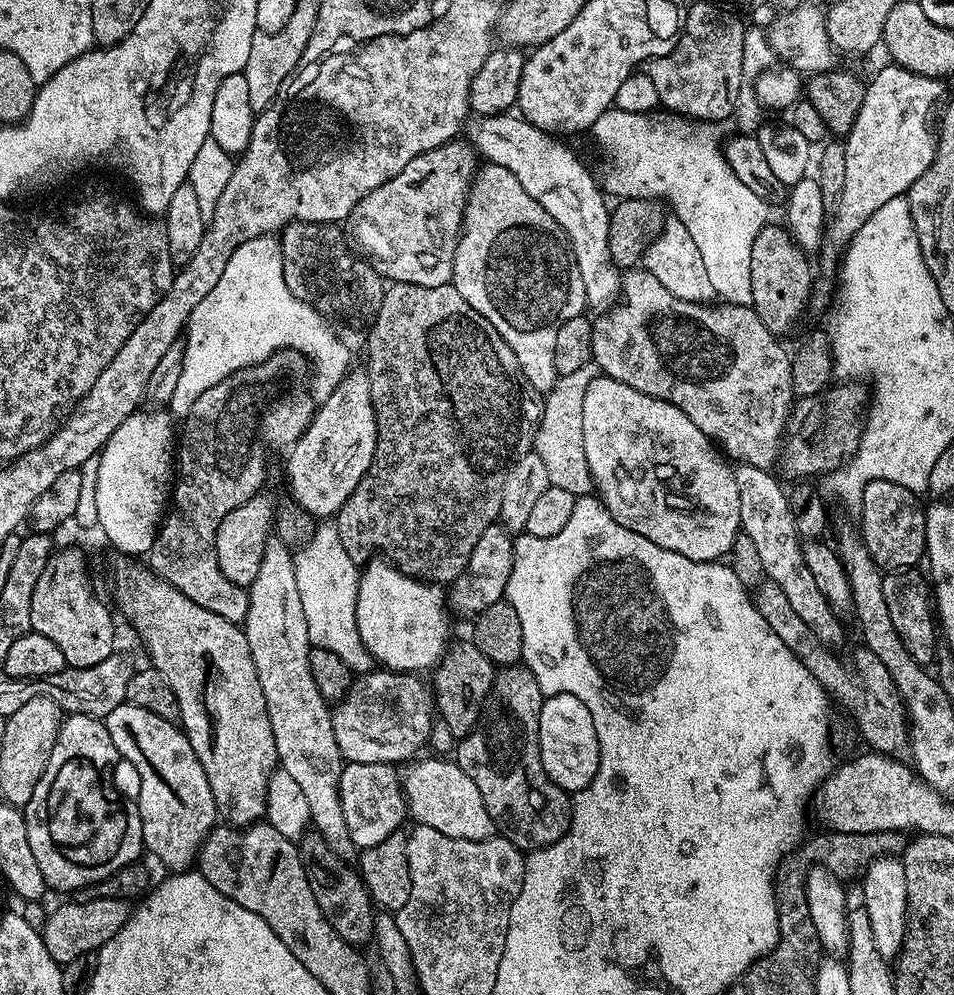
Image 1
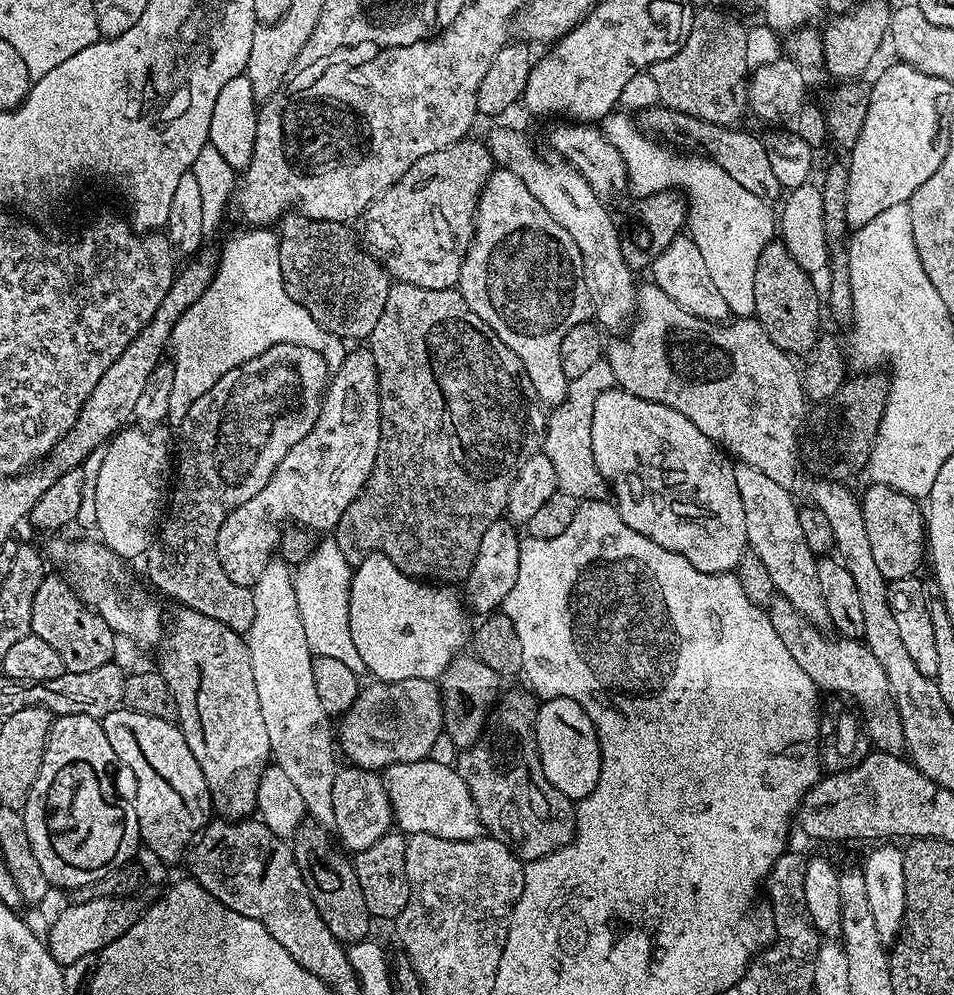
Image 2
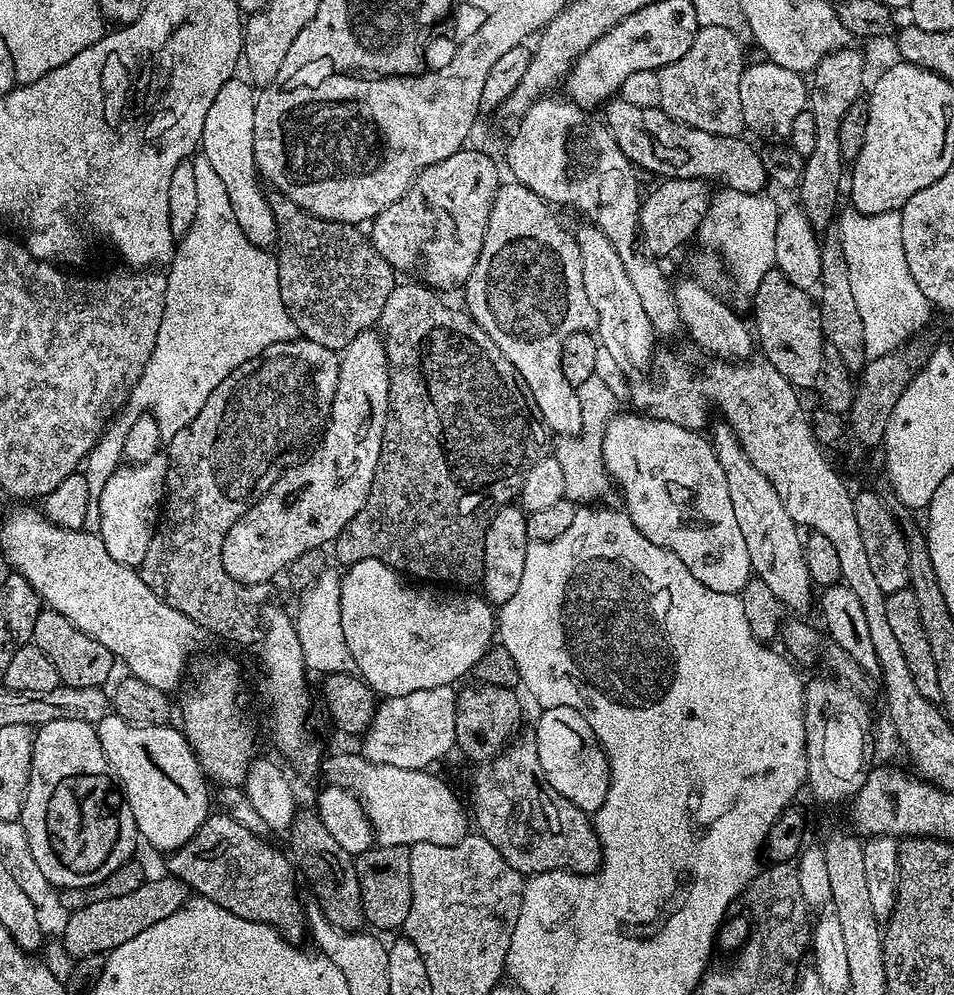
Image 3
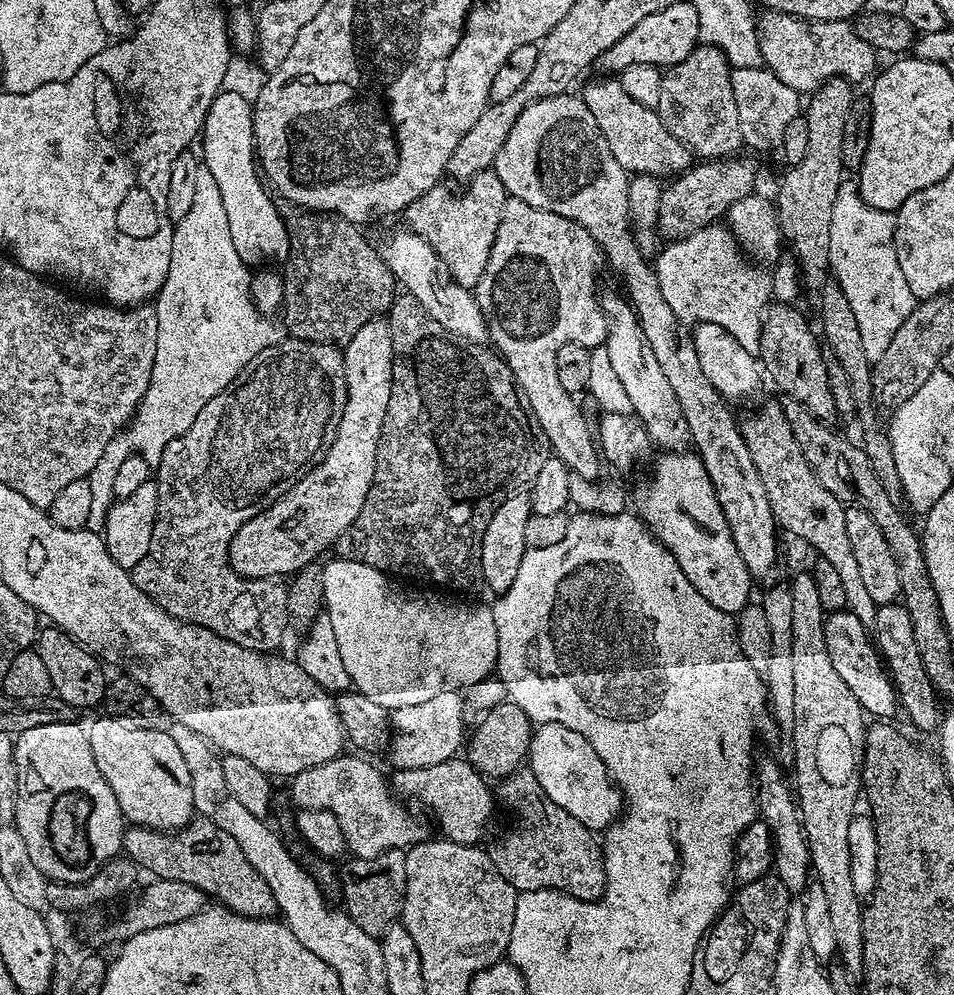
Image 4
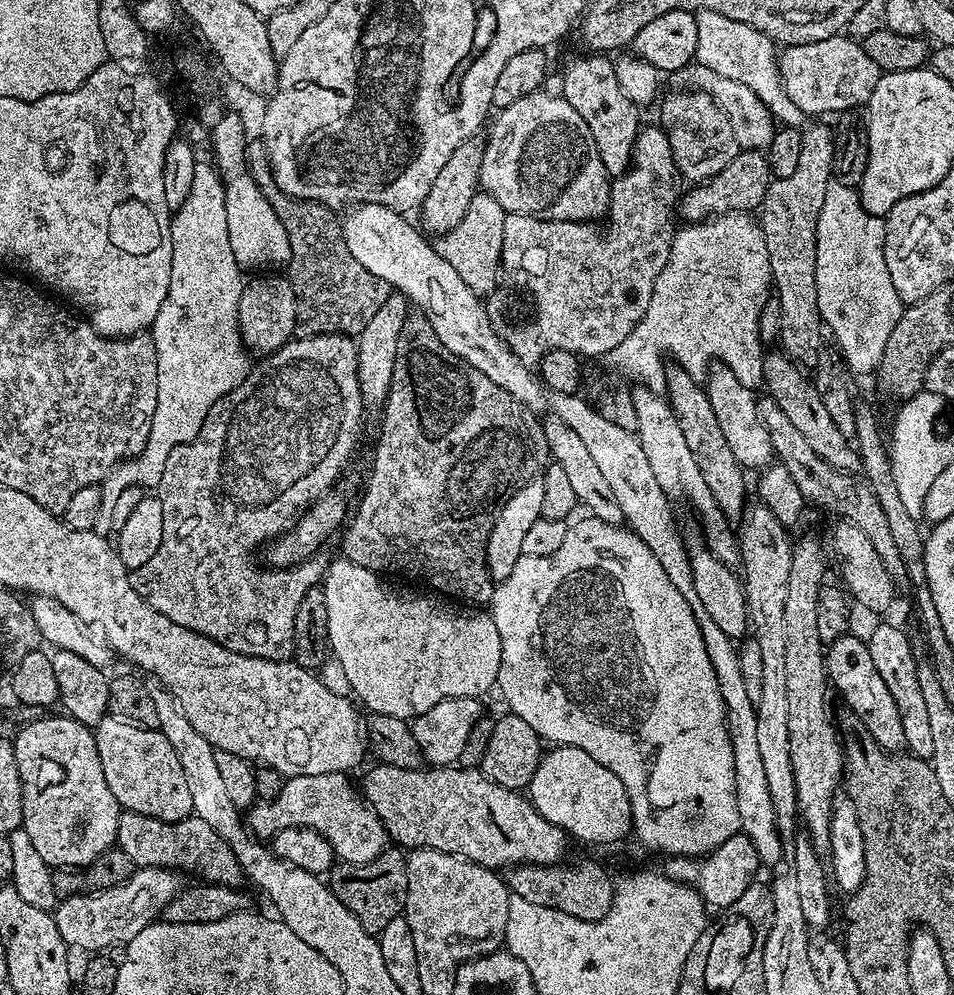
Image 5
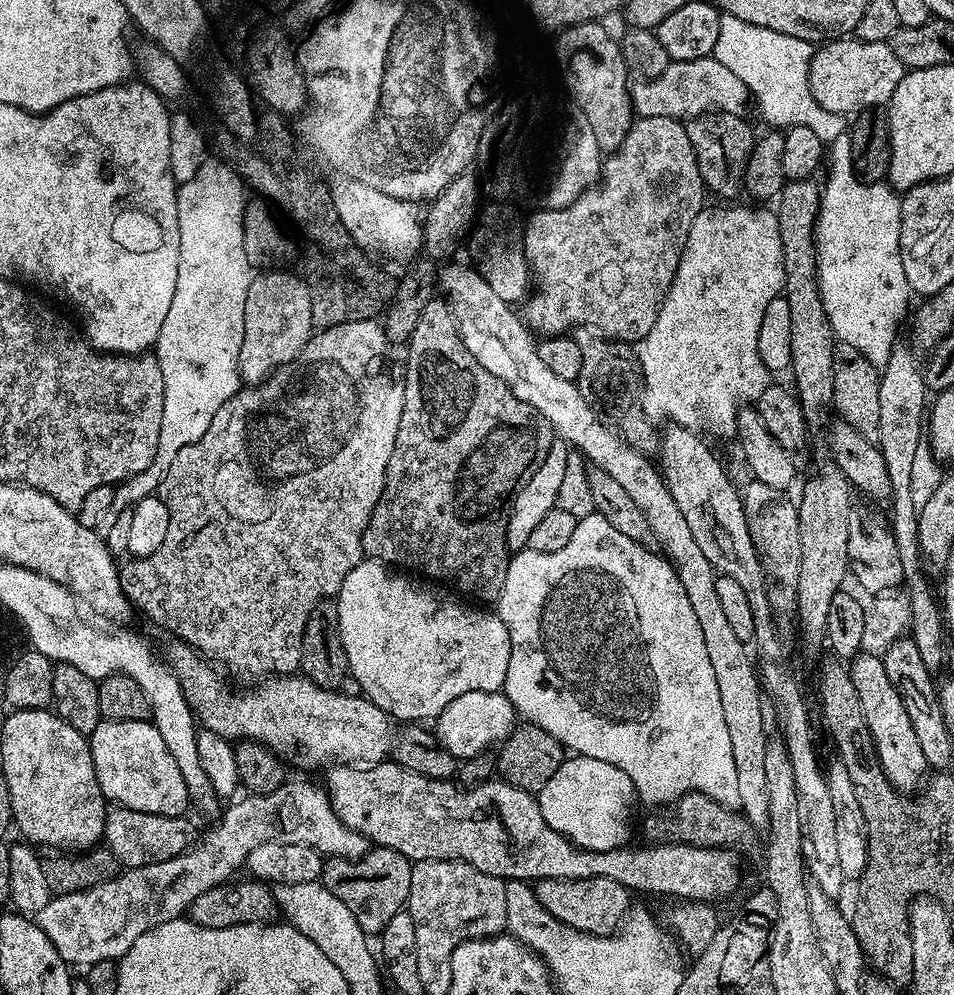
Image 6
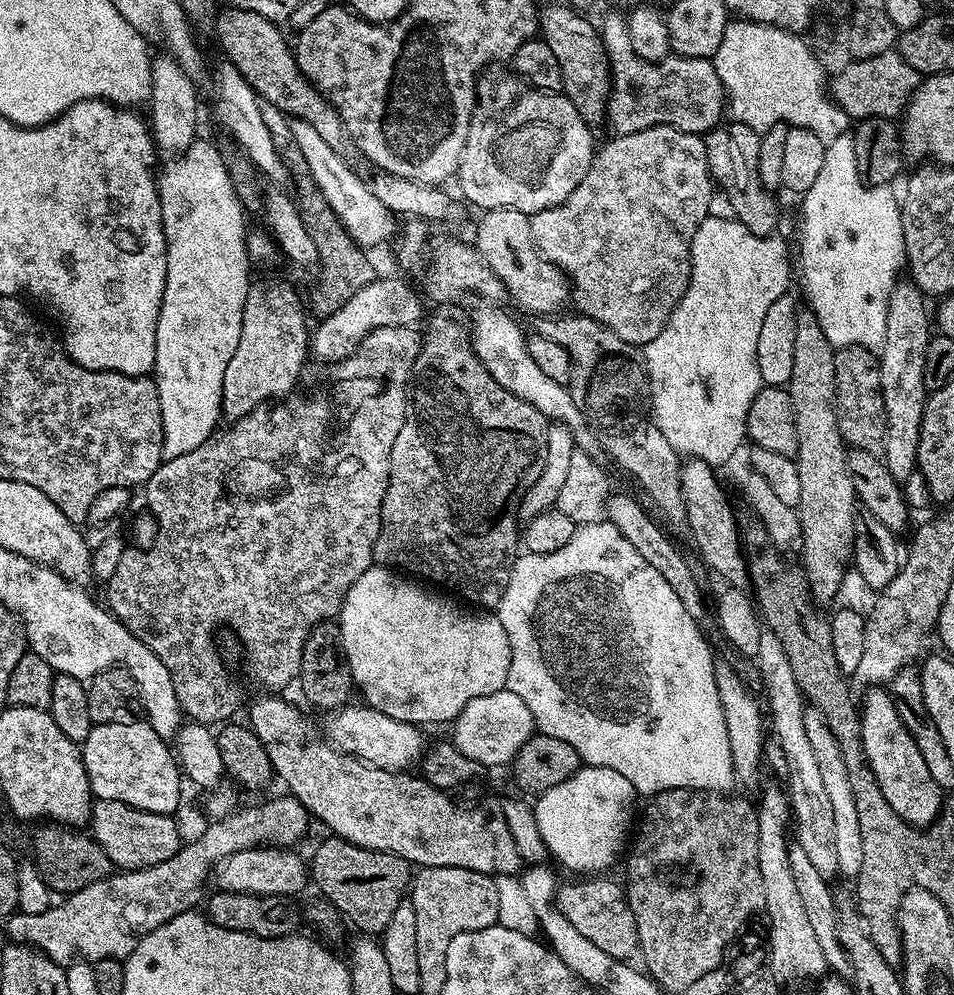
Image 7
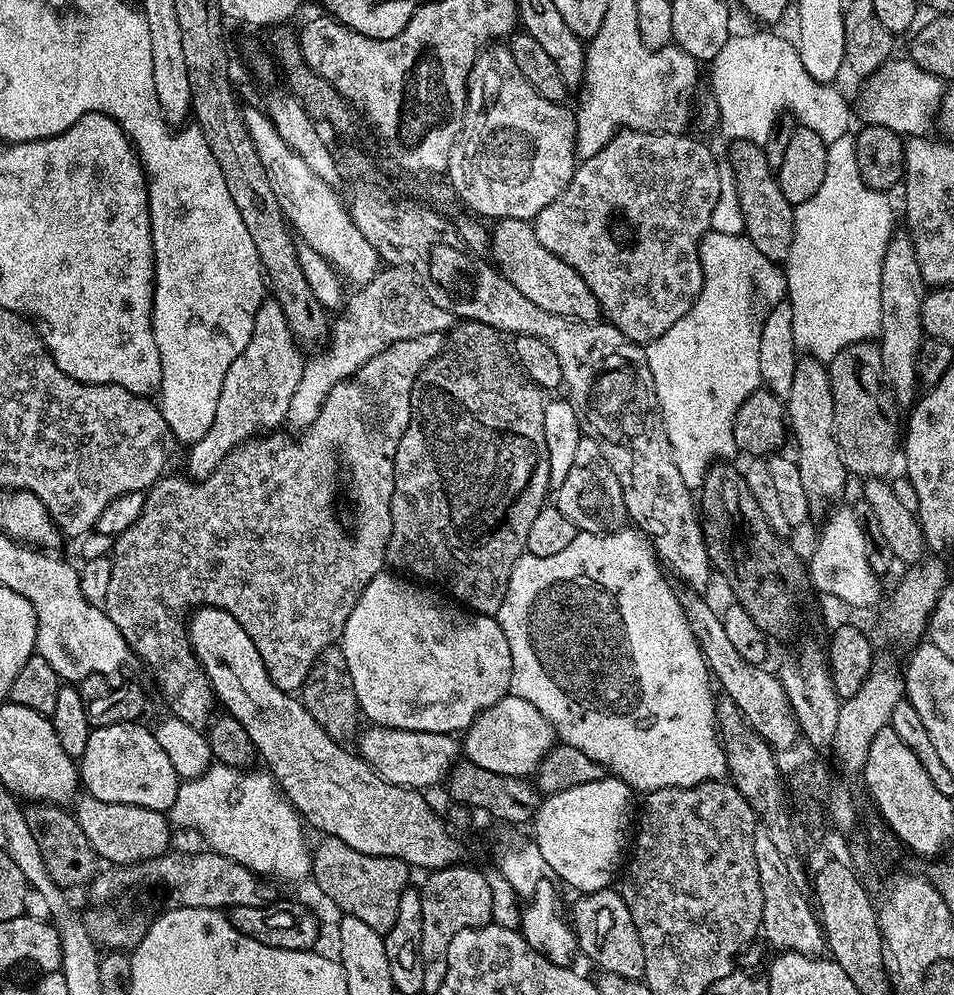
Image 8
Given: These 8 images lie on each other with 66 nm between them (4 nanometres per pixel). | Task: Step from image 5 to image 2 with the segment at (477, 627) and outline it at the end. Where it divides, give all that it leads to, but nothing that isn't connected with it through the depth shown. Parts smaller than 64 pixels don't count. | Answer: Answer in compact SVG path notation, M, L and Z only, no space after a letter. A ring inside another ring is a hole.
M371 552L363 562L355 565L352 573L352 586L350 588L350 632L354 638L354 644L358 646L358 654L362 654L362 662L365 669L370 673L373 672L375 679L380 682L387 682L389 684L401 684L403 680L410 678L422 678L423 680L436 680L446 670L446 666L450 666L453 658L461 655L465 651L464 643L466 645L470 640L470 626L468 628L468 616L466 611L466 604L458 595L452 586L433 586L428 582L421 582L413 577L402 574L398 570L398 566L394 566L394 562L390 562L390 558L386 558L380 552Z

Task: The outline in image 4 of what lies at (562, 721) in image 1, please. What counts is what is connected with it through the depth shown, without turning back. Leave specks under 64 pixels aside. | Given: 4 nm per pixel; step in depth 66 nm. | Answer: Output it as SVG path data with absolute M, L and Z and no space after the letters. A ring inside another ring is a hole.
M546 722L533 731L527 763L538 778L545 796L571 813L586 827L608 830L622 812L622 792L608 774L602 758L578 730L562 722Z

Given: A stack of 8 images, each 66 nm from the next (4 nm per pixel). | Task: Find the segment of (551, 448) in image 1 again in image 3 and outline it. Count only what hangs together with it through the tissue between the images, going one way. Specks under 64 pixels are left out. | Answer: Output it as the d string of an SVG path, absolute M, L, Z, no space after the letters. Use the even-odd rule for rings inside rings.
M596 375L586 378L578 386L580 393L580 409L582 410L582 426L574 436L560 436L557 439L554 455L558 466L562 466L562 474L566 481L565 497L577 506L616 506L621 503L619 491L614 490L614 481L604 465L602 454L602 438L608 417L614 412L614 399L605 382Z

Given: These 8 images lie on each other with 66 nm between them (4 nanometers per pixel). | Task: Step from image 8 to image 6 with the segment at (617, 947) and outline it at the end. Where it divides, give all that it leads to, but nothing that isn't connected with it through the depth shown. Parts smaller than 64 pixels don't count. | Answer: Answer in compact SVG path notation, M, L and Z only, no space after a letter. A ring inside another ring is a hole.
M610 878L593 880L537 880L534 884L536 901L555 920L569 924L592 936L611 936L624 923L630 912L629 889Z

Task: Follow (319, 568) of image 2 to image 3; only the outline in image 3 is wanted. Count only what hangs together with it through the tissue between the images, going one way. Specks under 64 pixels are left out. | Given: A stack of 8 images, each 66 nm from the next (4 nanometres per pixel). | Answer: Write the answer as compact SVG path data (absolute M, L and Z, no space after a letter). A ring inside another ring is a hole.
M328 566L318 574L315 582L302 592L304 605L300 608L300 616L295 617L296 633L298 640L302 642L304 663L313 673L356 672L356 663L350 654L350 646L346 646L346 638L342 634L341 579L341 573L336 573L332 566Z

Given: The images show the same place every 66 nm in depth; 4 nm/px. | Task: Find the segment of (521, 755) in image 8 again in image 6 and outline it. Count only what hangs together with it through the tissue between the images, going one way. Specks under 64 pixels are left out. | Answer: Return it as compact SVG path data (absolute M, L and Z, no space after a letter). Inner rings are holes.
M470 690L462 694L462 698L454 698L454 702L450 702L450 706L446 706L446 710L442 710L442 714L436 717L434 735L457 761L464 762L482 755L491 744L503 745L516 727L518 713L503 691Z

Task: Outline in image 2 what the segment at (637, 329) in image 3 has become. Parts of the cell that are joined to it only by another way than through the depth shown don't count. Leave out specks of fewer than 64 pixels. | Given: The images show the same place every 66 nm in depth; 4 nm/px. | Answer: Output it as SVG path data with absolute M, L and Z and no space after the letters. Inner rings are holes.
M496 128L489 136L486 136L488 151L492 153L493 161L497 165L509 168L522 182L526 182L526 190L546 206L546 214L578 242L578 250L582 254L582 266L584 267L584 281L594 316L605 329L620 328L633 319L636 311L637 281L632 281L633 269L628 267L628 261L624 256L622 240L612 225L612 216L603 208L601 197L582 178L582 174L576 171L567 162L551 164L543 160L532 149L532 144L516 128Z

